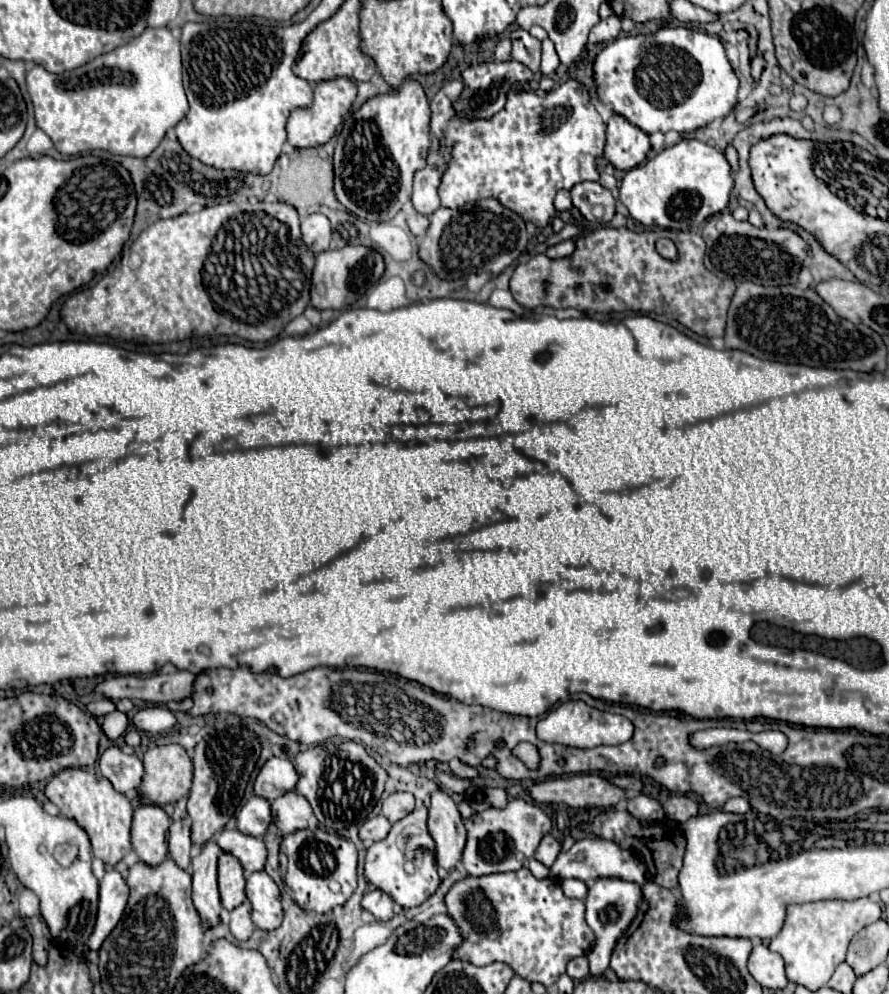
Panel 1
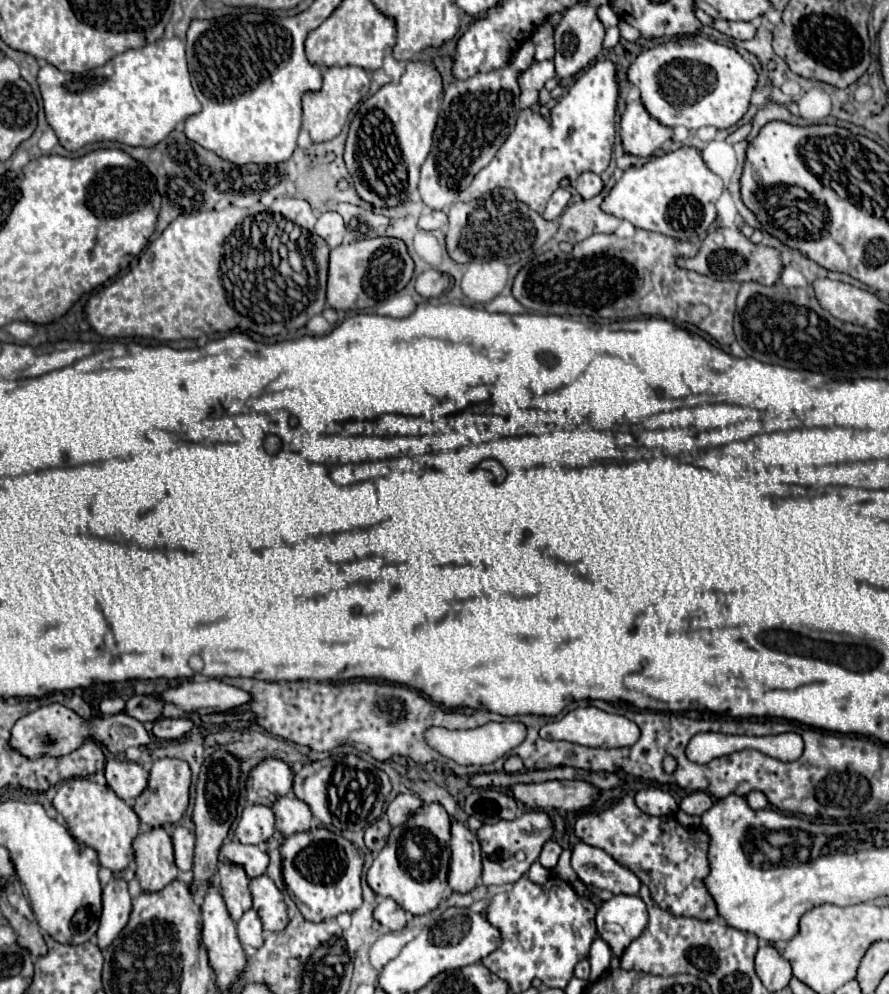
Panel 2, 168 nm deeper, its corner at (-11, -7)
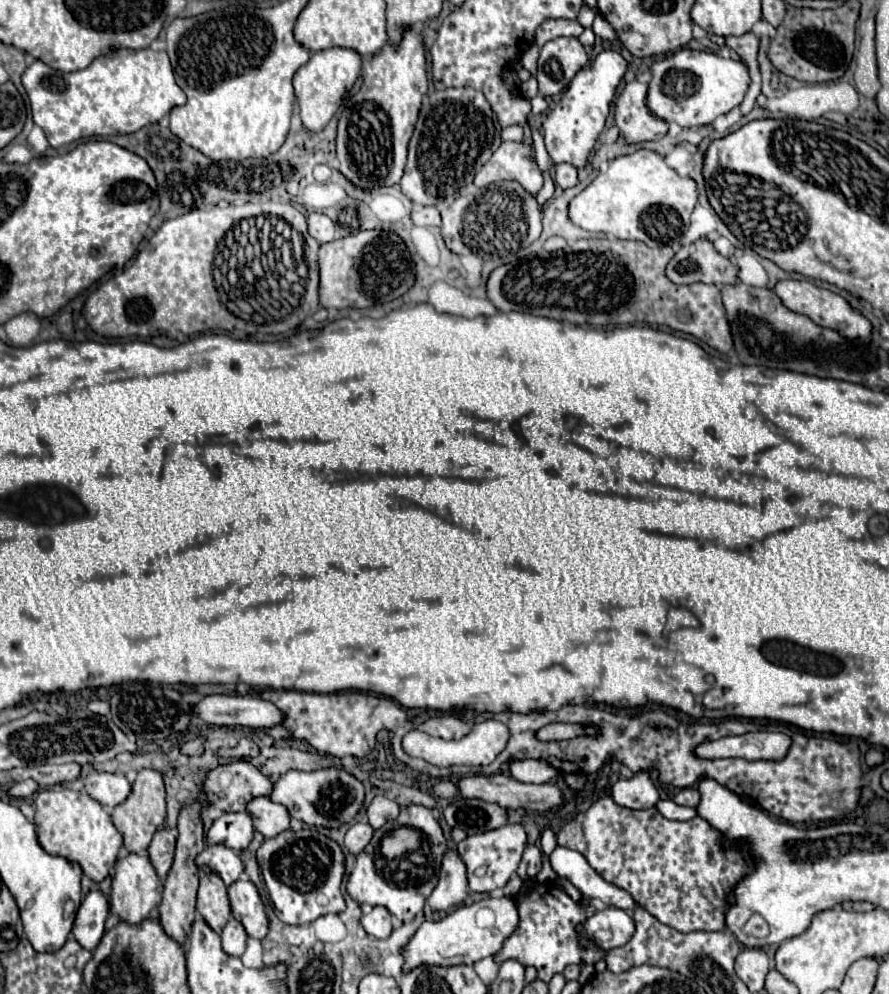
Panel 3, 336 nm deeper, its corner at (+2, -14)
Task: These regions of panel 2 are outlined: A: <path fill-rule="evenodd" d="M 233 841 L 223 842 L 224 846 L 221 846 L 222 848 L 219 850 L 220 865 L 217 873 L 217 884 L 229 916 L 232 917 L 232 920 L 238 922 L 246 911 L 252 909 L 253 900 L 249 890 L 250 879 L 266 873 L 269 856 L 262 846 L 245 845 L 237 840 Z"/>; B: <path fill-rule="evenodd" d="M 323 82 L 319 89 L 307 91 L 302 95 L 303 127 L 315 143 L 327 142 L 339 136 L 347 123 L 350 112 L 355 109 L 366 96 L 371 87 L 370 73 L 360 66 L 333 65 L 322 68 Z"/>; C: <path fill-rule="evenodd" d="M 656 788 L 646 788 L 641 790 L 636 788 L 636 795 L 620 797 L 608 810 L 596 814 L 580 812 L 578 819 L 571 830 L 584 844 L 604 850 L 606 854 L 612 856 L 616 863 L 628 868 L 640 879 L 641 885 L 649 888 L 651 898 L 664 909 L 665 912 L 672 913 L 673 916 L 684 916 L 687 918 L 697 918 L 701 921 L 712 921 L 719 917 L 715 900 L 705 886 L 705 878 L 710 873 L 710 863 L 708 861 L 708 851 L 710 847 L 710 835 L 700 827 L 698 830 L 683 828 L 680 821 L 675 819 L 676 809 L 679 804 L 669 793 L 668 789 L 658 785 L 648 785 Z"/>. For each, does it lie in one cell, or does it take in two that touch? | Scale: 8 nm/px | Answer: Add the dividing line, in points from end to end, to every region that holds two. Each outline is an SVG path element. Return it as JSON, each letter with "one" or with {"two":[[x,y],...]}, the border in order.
{"A":{"two":[[220,862],[237,863],[250,878]]},"B":"one","C":{"two":[[634,797],[635,803],[643,811],[651,815],[671,814],[673,816]]}}

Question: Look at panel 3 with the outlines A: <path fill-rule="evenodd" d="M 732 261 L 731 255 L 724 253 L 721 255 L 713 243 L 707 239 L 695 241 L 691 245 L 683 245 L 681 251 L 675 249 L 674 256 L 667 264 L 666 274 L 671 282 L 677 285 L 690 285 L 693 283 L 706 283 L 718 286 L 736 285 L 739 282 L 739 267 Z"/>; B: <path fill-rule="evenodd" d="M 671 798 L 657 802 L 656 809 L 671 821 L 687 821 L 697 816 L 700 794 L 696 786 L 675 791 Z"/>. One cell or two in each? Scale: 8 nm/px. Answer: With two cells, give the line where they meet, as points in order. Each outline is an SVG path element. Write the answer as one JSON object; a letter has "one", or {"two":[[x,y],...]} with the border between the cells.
{"A":"one","B":{"two":[[671,798],[675,803],[695,808]]}}

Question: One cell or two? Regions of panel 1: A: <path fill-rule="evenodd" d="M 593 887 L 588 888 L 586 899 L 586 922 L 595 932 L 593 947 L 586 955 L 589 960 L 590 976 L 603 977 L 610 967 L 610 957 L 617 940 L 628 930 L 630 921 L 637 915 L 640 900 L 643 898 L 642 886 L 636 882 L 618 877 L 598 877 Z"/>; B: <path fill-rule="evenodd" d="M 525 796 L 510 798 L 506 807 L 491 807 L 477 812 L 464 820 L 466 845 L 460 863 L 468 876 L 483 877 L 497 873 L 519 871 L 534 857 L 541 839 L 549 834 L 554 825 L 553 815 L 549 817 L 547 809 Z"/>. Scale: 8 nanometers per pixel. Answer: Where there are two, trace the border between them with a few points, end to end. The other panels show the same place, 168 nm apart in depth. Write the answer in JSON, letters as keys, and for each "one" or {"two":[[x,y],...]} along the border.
{"A":"one","B":"one"}

